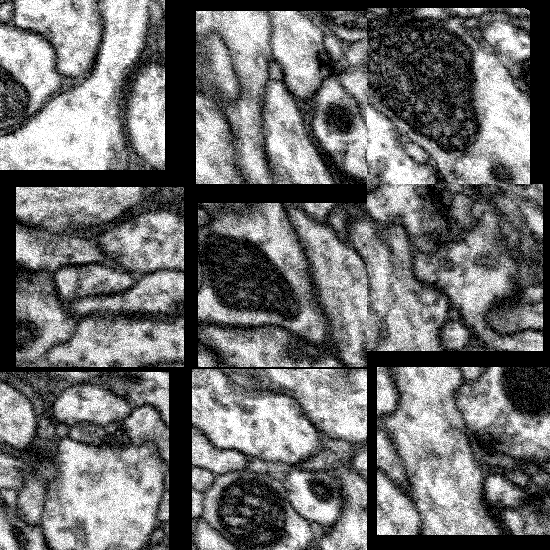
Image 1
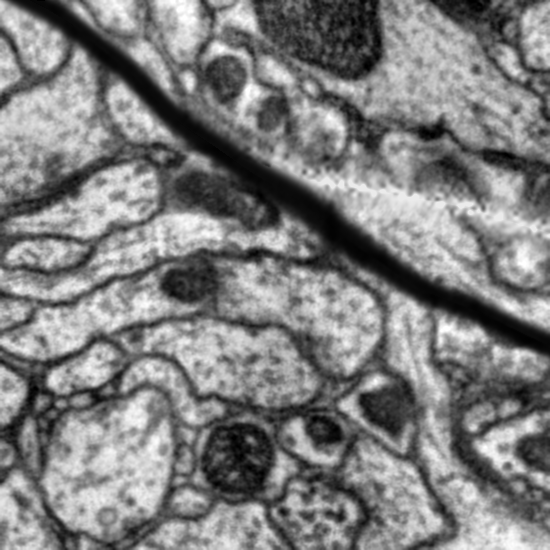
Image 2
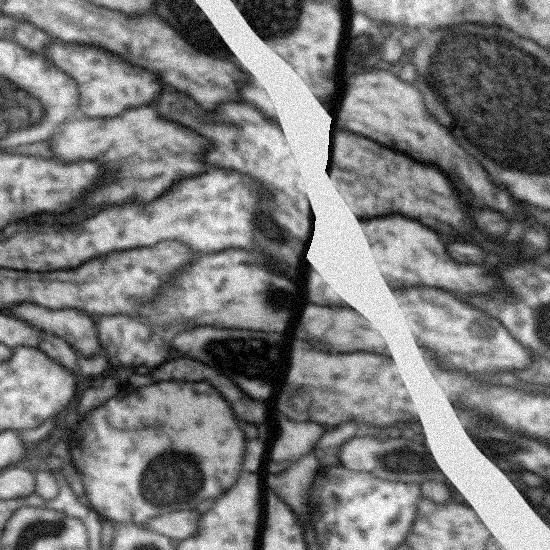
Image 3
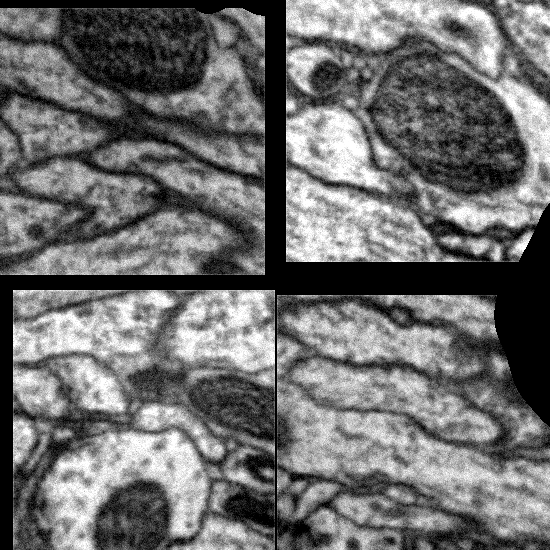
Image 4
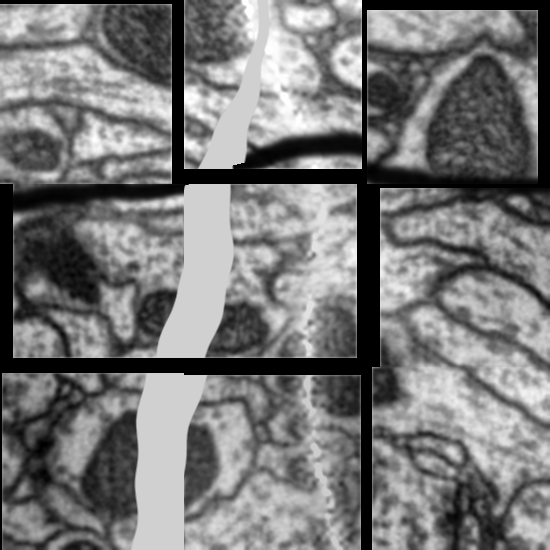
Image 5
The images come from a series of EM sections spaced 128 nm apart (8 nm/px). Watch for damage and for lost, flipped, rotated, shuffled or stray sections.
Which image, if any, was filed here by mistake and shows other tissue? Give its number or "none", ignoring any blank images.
none

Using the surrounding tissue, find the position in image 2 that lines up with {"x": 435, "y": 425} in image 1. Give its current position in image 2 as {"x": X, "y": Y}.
{"x": 413, "y": 358}

